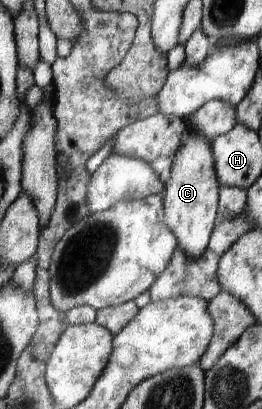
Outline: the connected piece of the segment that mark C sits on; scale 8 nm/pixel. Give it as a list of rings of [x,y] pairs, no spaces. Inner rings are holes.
[[[194,131],[193,136],[180,148],[175,162],[172,164],[170,178],[166,181],[167,192],[164,192],[163,214],[167,228],[178,242],[178,248],[190,259],[197,260],[203,256],[213,236],[214,226],[217,226],[216,210],[218,205],[217,174],[214,174],[214,154],[206,138]]]

